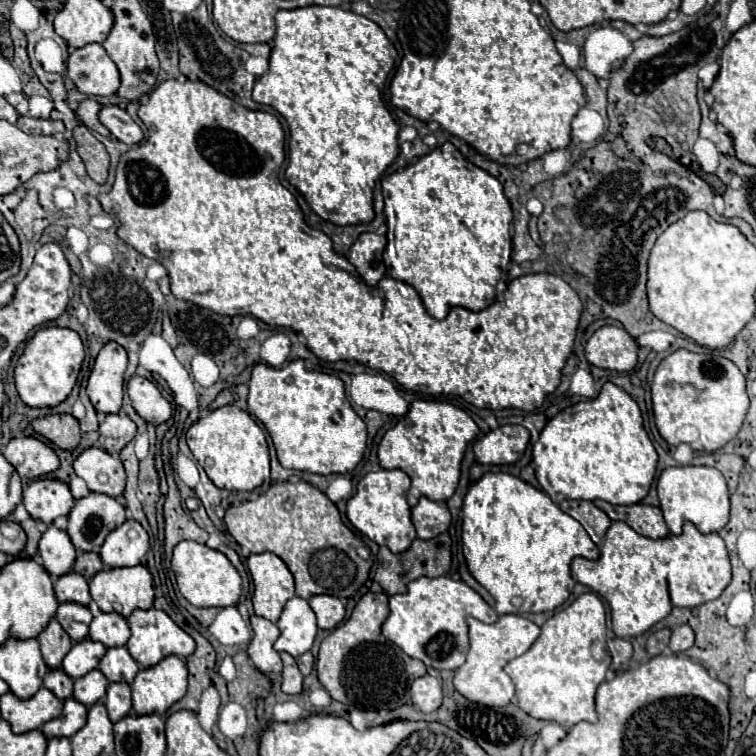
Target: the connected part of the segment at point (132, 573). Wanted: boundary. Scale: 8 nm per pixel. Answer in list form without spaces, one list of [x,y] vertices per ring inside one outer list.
[[[146,566],[102,570],[90,578],[90,594],[102,612],[118,612],[124,618],[136,608],[152,608],[155,600],[153,577]]]

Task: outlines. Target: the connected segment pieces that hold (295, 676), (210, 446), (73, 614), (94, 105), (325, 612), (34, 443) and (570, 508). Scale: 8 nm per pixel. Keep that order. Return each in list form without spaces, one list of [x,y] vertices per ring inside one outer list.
[[[282,652],[282,662],[284,662],[284,670],[282,670],[282,692],[286,694],[300,694],[302,692],[302,680],[304,676],[300,674],[296,660],[288,654]]]
[[[222,406],[208,416],[202,416],[186,432],[188,448],[198,464],[206,470],[208,478],[218,486],[232,492],[246,492],[262,486],[270,476],[270,456],[264,430],[238,406]]]
[[[74,602],[60,604],[56,612],[56,620],[64,628],[64,632],[72,638],[72,642],[80,642],[88,638],[88,626],[92,622],[92,612],[86,606],[76,606]]]
[[[88,98],[88,100],[82,100],[82,102],[80,102],[76,114],[78,114],[78,118],[80,118],[90,130],[100,132],[102,136],[110,136],[110,132],[108,132],[108,130],[100,124],[100,120],[98,120],[100,108],[102,108],[102,104],[98,104],[96,100],[90,100],[90,98]]]
[[[312,596],[310,600],[310,606],[318,618],[318,626],[324,628],[324,630],[334,630],[342,620],[344,620],[344,614],[346,614],[346,608],[342,610],[342,602],[340,598],[336,596]]]
[[[20,436],[10,440],[2,454],[16,468],[22,480],[44,478],[60,466],[54,450],[44,440],[32,436]]]
[[[564,500],[558,506],[566,514],[570,514],[574,520],[578,520],[584,526],[584,530],[588,532],[588,536],[596,544],[600,544],[600,540],[604,538],[606,530],[612,524],[612,520],[600,508],[596,508],[592,502],[586,502],[586,500]]]

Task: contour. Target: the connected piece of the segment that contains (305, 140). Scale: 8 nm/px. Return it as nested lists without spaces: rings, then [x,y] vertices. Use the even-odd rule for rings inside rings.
[[[304,6],[304,8],[278,10],[276,12],[276,36],[274,36],[272,54],[274,56],[270,56],[270,70],[256,80],[252,98],[258,104],[272,106],[276,112],[280,112],[286,118],[286,122],[290,126],[290,142],[288,142],[290,158],[288,158],[288,168],[286,168],[286,180],[304,194],[304,198],[308,200],[310,208],[320,218],[324,218],[324,220],[328,220],[328,222],[332,222],[336,226],[350,226],[350,224],[370,222],[374,218],[374,208],[372,208],[372,190],[374,190],[374,184],[380,178],[380,174],[396,160],[396,156],[398,156],[400,150],[398,141],[400,126],[398,126],[398,123],[384,102],[382,102],[382,96],[380,96],[380,90],[382,90],[388,74],[392,72],[394,58],[396,58],[390,40],[386,38],[384,30],[376,22],[372,22],[372,20],[360,16],[360,14],[354,14],[352,10],[332,8],[332,6]]]

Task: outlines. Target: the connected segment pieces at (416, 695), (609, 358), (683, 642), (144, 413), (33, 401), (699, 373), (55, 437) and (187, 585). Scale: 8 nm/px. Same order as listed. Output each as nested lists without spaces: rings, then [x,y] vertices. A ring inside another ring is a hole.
[[[430,674],[416,678],[410,686],[410,694],[422,712],[434,712],[442,704],[442,684]]]
[[[602,326],[586,344],[586,360],[598,368],[630,372],[638,362],[638,344],[624,328]]]
[[[682,624],[682,626],[674,628],[668,646],[670,646],[670,650],[672,650],[674,654],[686,652],[688,648],[694,646],[694,630],[692,630],[688,624]]]
[[[132,376],[128,382],[128,394],[134,410],[148,424],[162,424],[172,416],[172,404],[160,394],[160,390],[142,376]]]
[[[44,328],[34,334],[20,356],[14,380],[22,402],[30,408],[54,408],[64,402],[76,386],[80,368],[84,362],[84,344],[80,336],[70,328]]]
[[[680,348],[660,362],[652,382],[652,404],[654,404],[654,418],[656,418],[658,432],[668,444],[678,446],[686,442],[694,450],[714,452],[724,444],[728,444],[738,434],[746,418],[750,400],[746,394],[746,378],[742,376],[742,372],[736,368],[732,360],[720,354],[696,354]]]
[[[54,414],[38,418],[32,422],[32,428],[42,438],[50,440],[62,450],[74,450],[80,444],[80,426],[78,420],[70,414]]]
[[[180,542],[174,548],[172,570],[176,574],[176,584],[178,584],[180,594],[192,606],[196,606],[196,608],[212,608],[212,606],[226,608],[226,606],[238,604],[238,598],[242,594],[242,578],[222,552],[212,550],[198,542]]]

